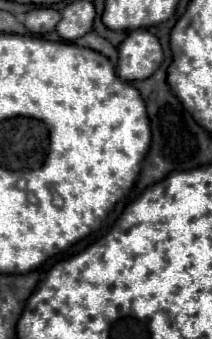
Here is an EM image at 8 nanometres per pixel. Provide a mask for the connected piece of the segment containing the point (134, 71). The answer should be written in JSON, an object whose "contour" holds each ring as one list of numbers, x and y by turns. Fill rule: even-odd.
{"contour":[[134,30,118,48,118,76,120,80,144,80,150,78,162,64,164,54,158,38,148,30]]}

